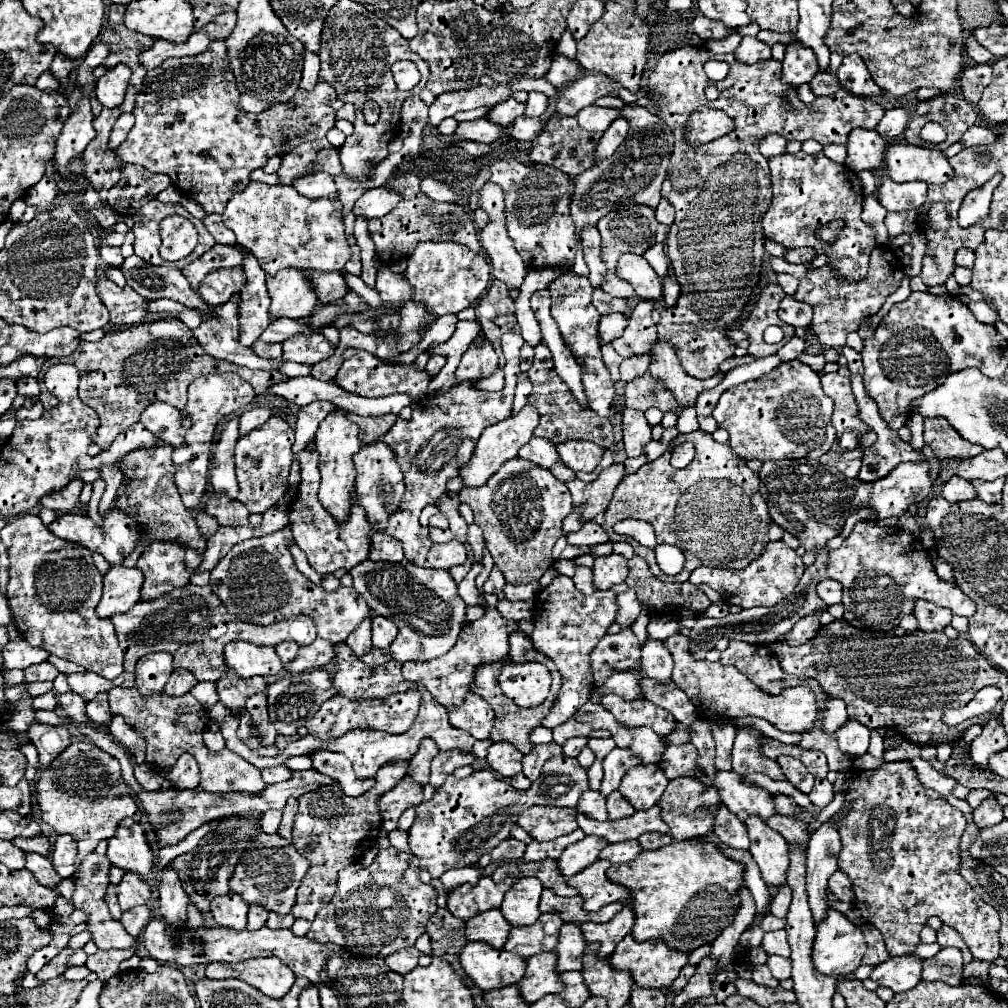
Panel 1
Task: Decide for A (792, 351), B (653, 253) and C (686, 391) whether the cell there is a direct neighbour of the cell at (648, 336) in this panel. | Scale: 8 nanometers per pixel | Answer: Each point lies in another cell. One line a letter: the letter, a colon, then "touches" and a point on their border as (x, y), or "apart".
A: apart
B: apart
C: touches (653, 346)

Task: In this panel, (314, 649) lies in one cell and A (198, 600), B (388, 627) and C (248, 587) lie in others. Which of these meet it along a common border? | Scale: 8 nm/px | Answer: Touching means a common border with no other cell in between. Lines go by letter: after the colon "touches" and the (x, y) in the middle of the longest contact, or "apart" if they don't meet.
A: touches (308, 644)
B: apart
C: touches (326, 639)

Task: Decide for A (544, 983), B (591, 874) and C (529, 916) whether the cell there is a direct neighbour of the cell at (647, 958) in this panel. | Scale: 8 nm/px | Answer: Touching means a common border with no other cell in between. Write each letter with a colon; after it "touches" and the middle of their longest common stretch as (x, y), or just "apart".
A: apart
B: apart
C: apart

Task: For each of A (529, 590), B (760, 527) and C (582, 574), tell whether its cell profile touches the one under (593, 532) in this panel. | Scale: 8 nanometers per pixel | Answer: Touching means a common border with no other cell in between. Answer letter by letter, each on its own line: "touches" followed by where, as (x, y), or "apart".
A: apart
B: touches (605, 532)
C: apart

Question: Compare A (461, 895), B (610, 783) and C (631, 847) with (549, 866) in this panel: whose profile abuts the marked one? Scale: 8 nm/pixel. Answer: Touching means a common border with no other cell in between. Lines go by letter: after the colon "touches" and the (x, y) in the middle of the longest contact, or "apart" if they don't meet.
A: touches (494, 881)
B: apart
C: apart

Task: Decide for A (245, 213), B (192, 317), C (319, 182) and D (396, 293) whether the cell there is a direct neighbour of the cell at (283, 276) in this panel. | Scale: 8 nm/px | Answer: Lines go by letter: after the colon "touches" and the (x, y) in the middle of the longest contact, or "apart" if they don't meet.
A: touches (285, 268)
B: apart
C: apart
D: apart

